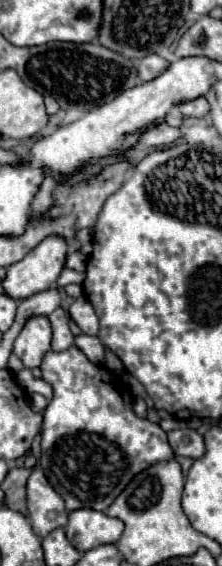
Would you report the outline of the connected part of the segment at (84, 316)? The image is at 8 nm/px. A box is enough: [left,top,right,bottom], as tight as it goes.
[69,296,99,336]

